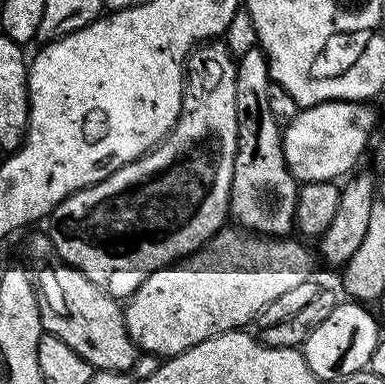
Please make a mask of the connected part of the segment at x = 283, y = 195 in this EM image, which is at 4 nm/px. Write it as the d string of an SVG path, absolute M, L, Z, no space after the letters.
M256 47L237 60L238 146L232 167L228 217L235 226L255 235L282 239L296 229L294 216L299 182L284 159L283 130L268 108L268 87L271 84L270 68L261 49Z

